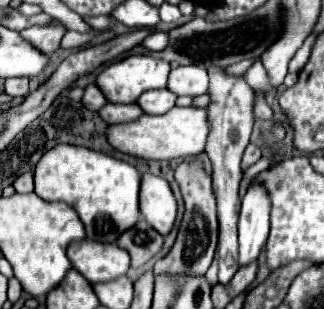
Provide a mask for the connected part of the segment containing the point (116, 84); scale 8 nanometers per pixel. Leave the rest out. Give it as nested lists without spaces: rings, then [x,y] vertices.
[[[128,56],[116,64],[106,66],[96,84],[108,102],[132,104],[146,90],[166,88],[170,64],[152,56]]]

